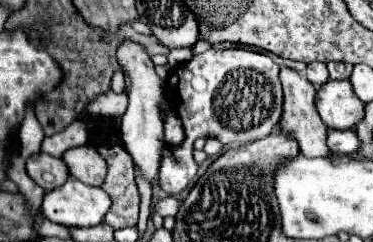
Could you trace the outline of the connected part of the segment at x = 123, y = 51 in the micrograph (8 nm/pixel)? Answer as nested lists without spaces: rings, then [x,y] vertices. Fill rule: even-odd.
[[[129,39],[121,41],[121,45],[117,47],[117,61],[119,61],[121,69],[125,71],[125,75],[129,75],[129,79],[131,79],[129,89],[127,89],[129,107],[127,107],[125,115],[121,117],[121,139],[123,139],[125,149],[129,151],[129,155],[137,163],[137,167],[141,169],[143,177],[153,181],[153,179],[157,179],[161,151],[165,147],[165,135],[163,135],[163,121],[161,121],[161,113],[159,113],[159,103],[165,95],[165,85],[167,83],[157,77],[155,65],[151,63],[149,53],[145,51],[143,45],[139,45],[135,41],[129,41]]]

